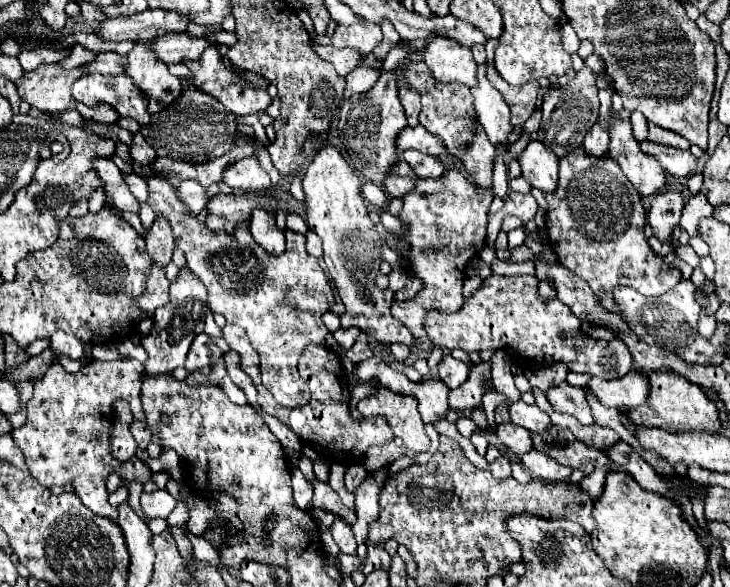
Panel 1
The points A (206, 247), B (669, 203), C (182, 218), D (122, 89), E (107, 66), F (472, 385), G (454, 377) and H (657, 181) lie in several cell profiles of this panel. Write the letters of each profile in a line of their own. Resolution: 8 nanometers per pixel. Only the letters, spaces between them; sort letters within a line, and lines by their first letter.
A C
B
D
E
F
G
H

